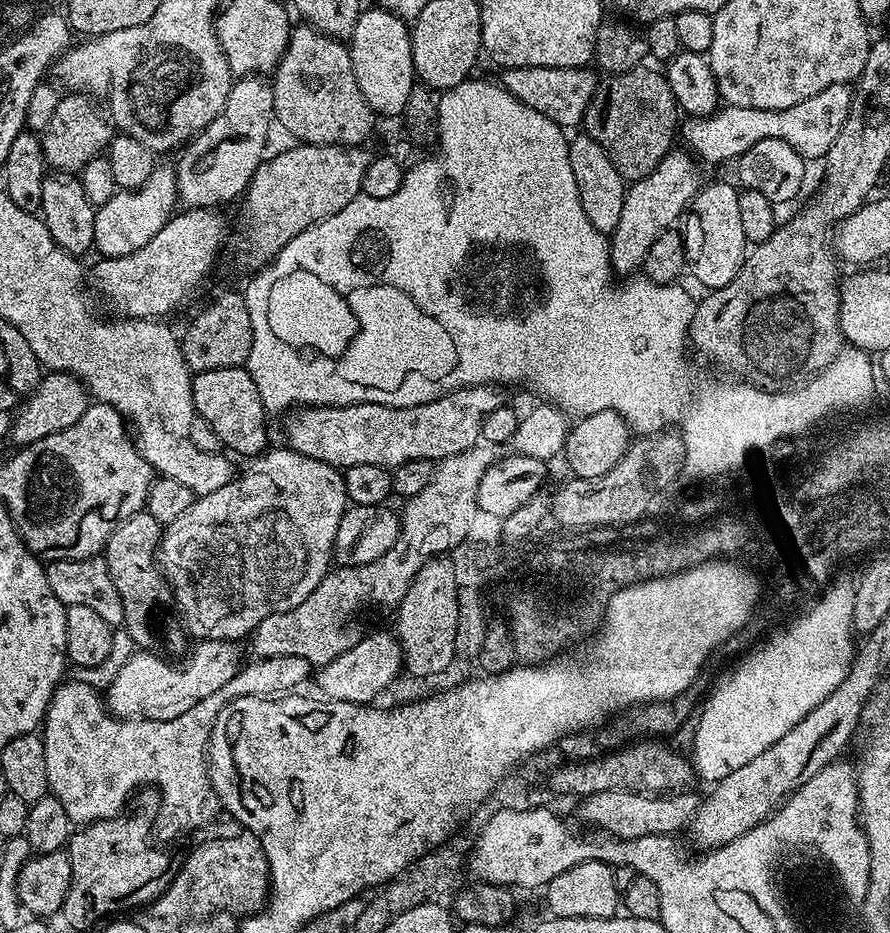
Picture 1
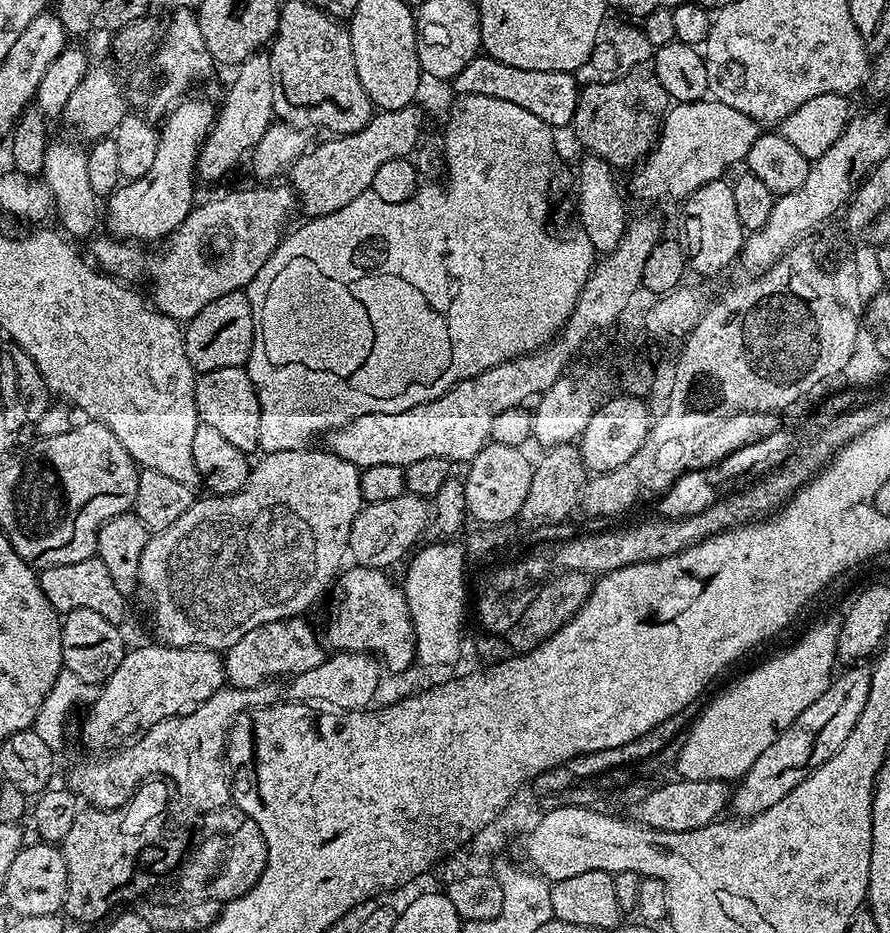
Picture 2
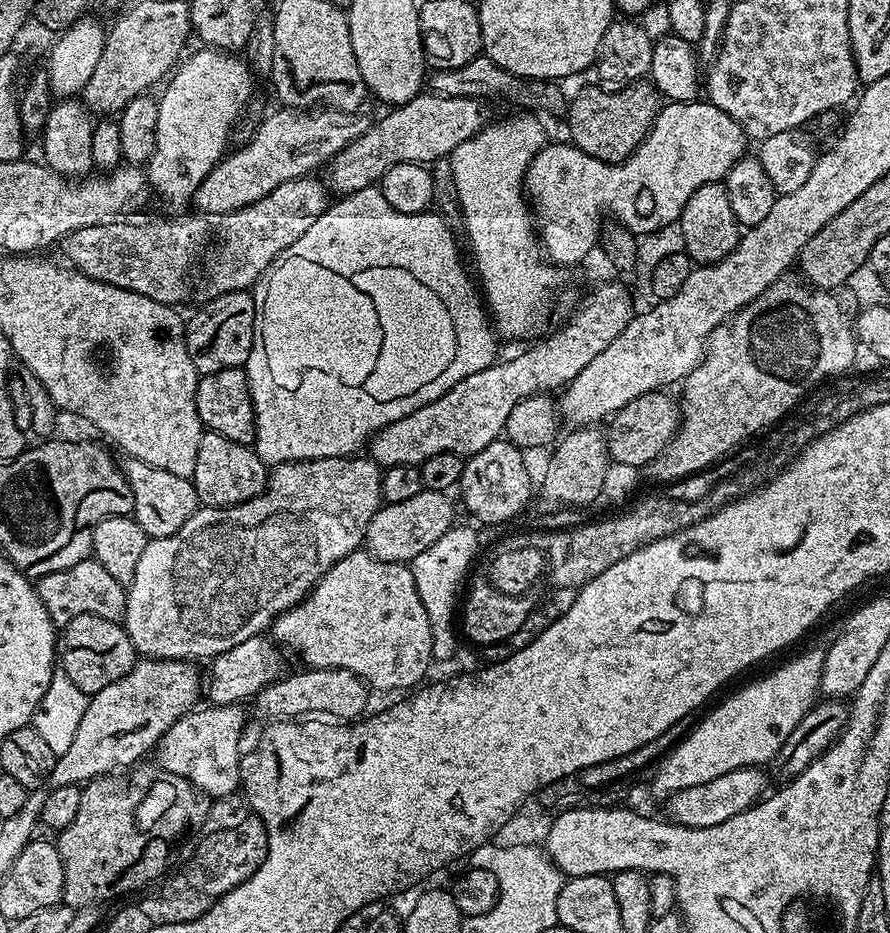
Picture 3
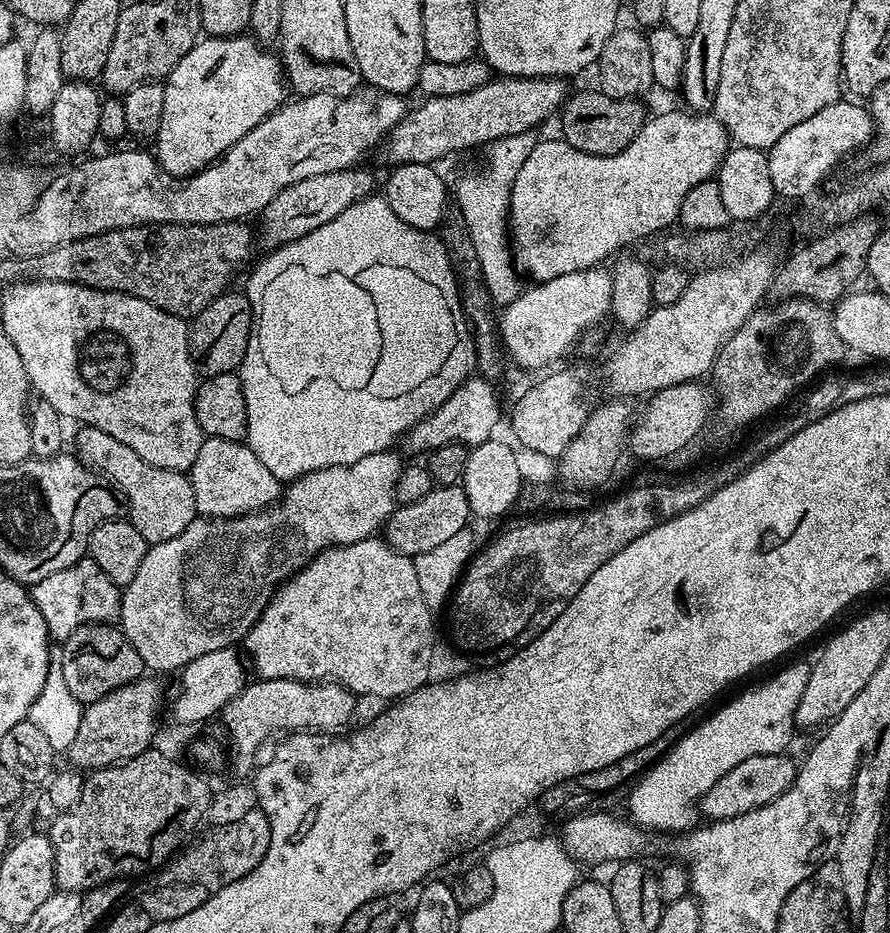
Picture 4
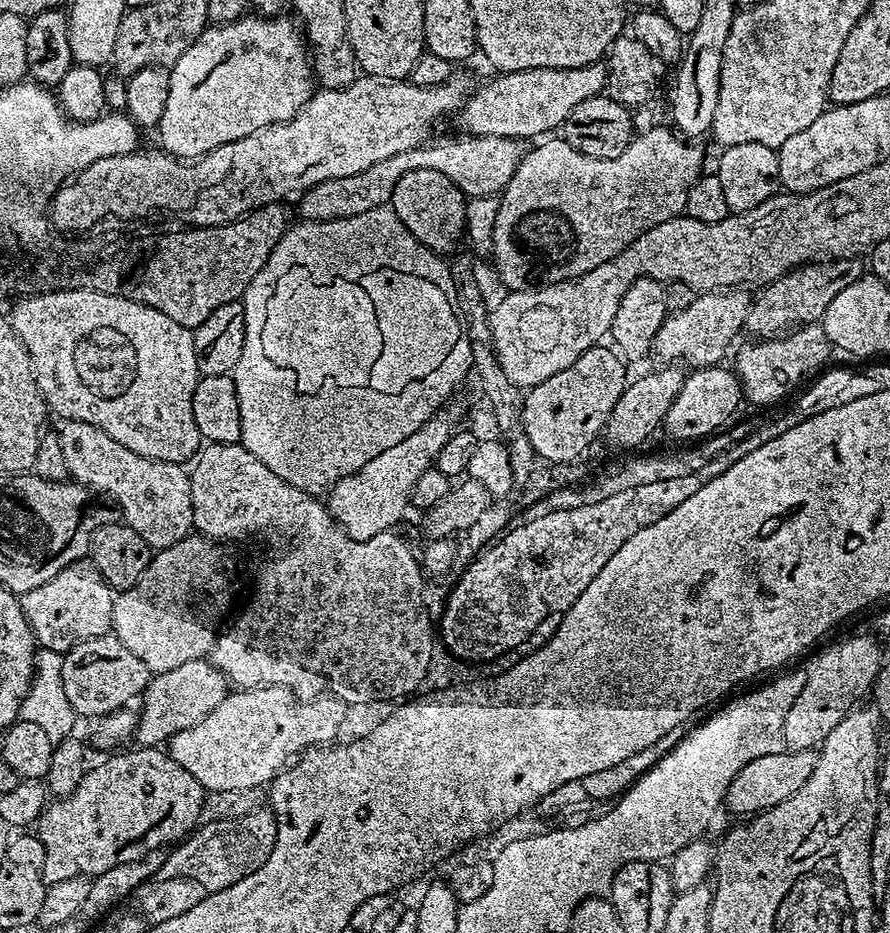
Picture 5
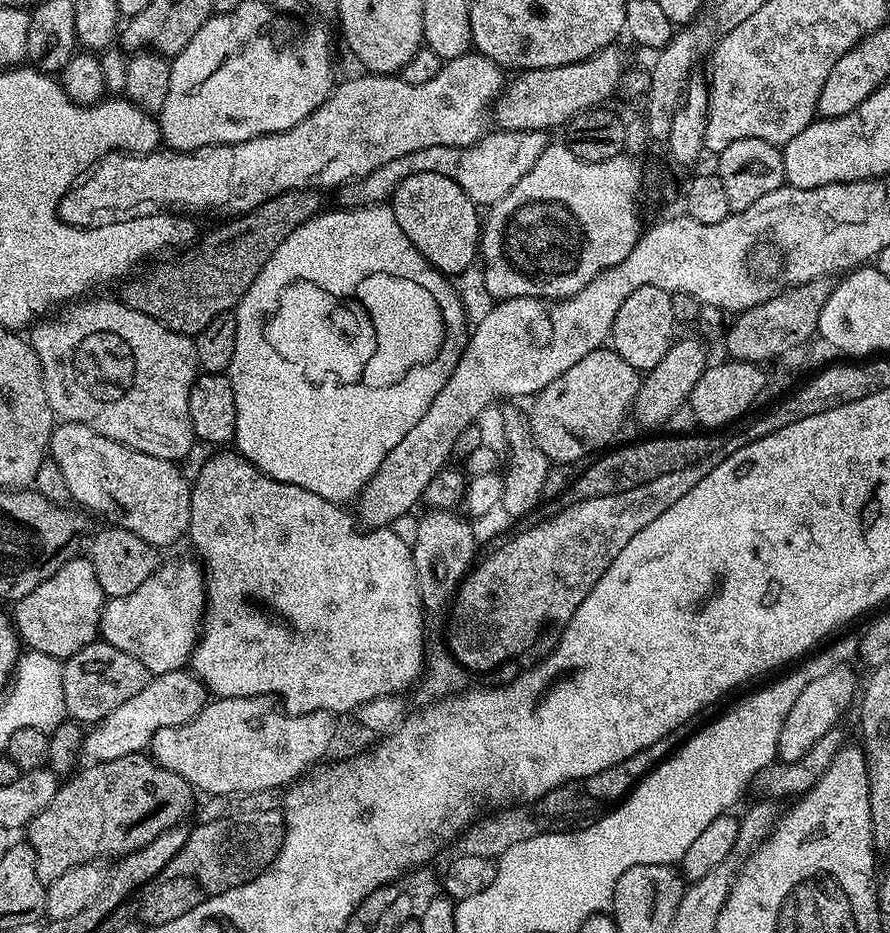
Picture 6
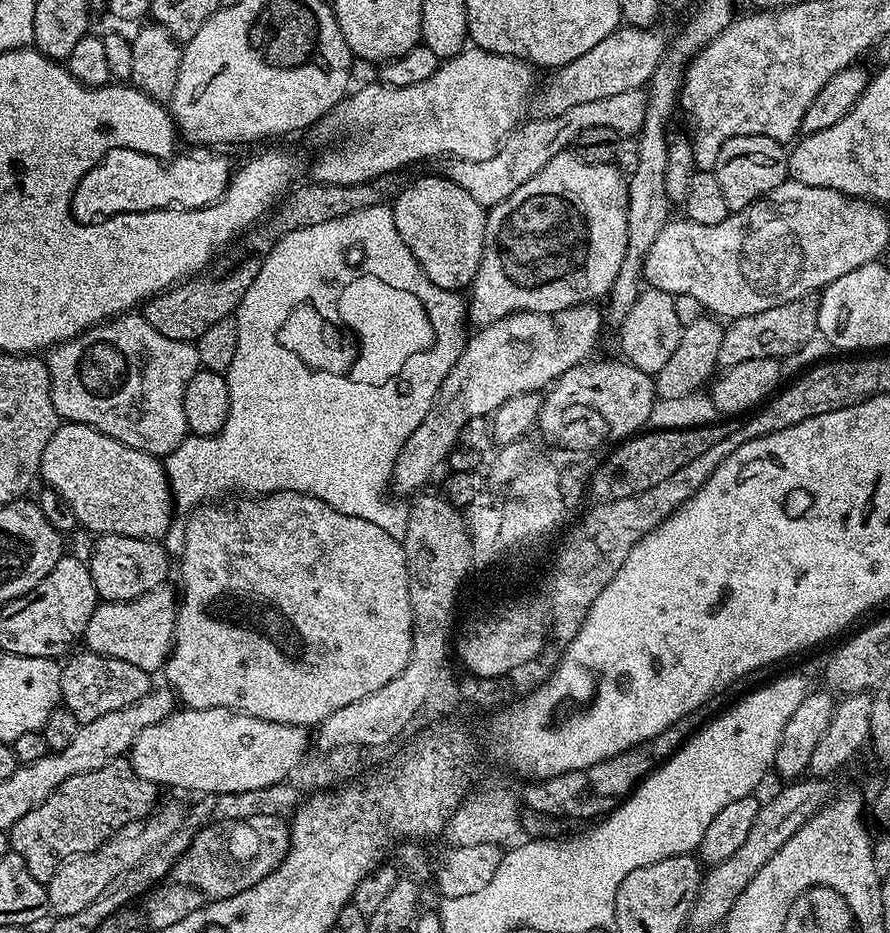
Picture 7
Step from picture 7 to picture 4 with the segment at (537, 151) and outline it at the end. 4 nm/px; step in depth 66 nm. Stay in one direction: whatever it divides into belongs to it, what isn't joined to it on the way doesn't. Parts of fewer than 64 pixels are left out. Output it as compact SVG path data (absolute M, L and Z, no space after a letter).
M364 166L338 170L330 174L314 174L314 178L302 178L302 182L294 182L294 186L286 186L264 207L260 228L264 231L265 249L275 250L284 244L294 242L314 230L318 226L326 226L326 222L334 222L342 210L350 210L359 200L373 195L376 180L364 169Z

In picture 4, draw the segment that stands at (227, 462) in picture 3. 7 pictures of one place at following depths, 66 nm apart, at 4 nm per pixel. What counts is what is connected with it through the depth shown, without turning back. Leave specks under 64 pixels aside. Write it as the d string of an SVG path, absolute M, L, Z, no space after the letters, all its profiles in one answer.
M209 436L204 439L198 450L198 458L194 458L190 469L190 479L194 486L194 502L197 513L201 517L213 520L229 520L231 516L244 516L247 512L258 512L276 503L282 495L282 482L258 459L258 454L250 450L247 443L226 438Z

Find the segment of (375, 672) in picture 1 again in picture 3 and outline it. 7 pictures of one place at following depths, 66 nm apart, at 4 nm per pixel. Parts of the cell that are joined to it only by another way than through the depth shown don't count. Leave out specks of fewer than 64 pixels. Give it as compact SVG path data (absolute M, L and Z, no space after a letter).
M308 668L300 671L304 672L296 672L293 676L285 675L281 679L275 680L273 684L265 686L257 694L254 698L254 705L256 704L257 710L262 715L272 716L268 718L304 718L309 714L327 714L329 717L339 718L344 722L352 722L365 715L365 704L369 689L363 680L360 680L354 674L350 674L350 670L342 670L341 668Z

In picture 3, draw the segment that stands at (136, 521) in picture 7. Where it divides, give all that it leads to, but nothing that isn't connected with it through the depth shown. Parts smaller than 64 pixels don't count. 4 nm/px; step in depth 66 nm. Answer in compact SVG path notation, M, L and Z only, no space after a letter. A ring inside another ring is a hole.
M125 459L122 464L124 476L128 479L130 490L134 494L132 516L142 526L145 537L157 540L174 534L196 513L198 501L196 488L187 476L170 474L170 470L158 470L141 460ZM126 461L126 462L125 462Z

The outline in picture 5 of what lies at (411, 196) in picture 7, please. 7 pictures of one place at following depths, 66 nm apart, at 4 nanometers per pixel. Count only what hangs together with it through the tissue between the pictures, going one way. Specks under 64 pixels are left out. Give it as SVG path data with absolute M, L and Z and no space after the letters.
M410 170L410 174L402 174L398 186L394 186L390 206L408 233L431 252L452 254L461 247L460 239L463 241L466 236L468 205L464 192L446 174L438 174L438 170Z

